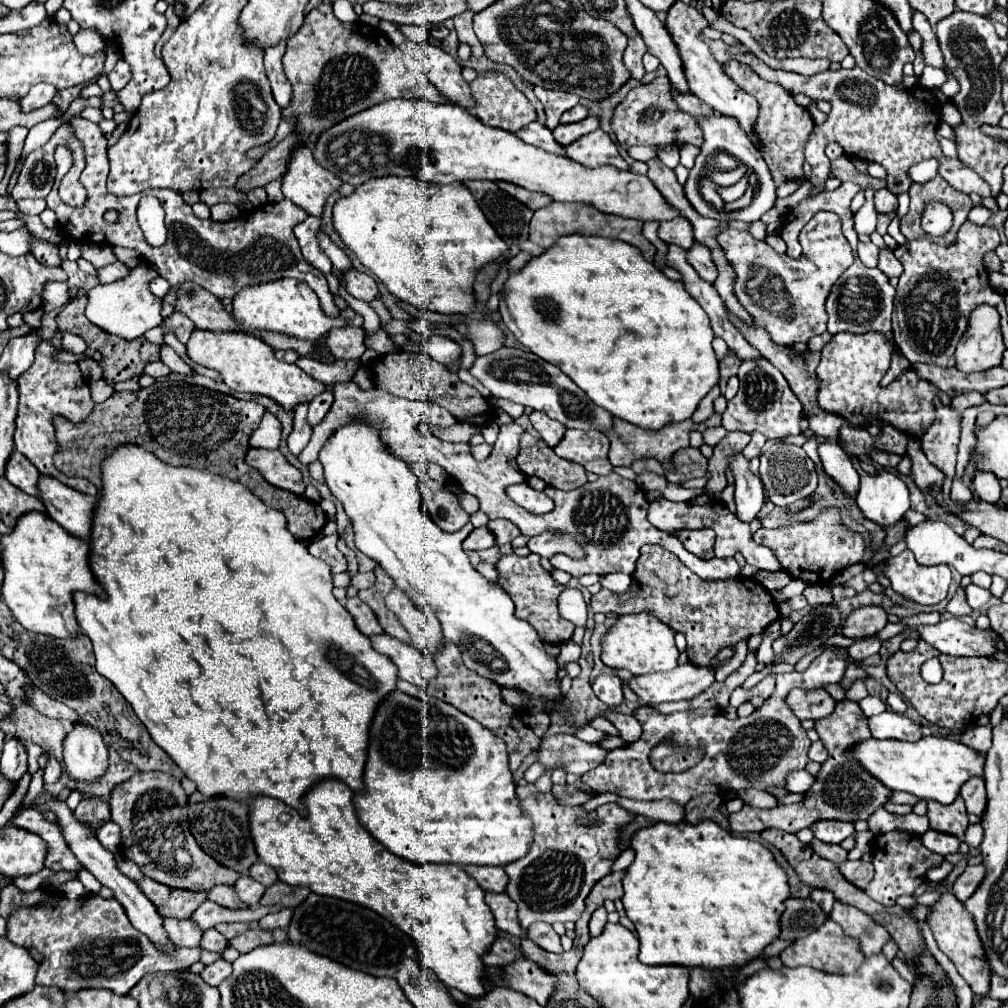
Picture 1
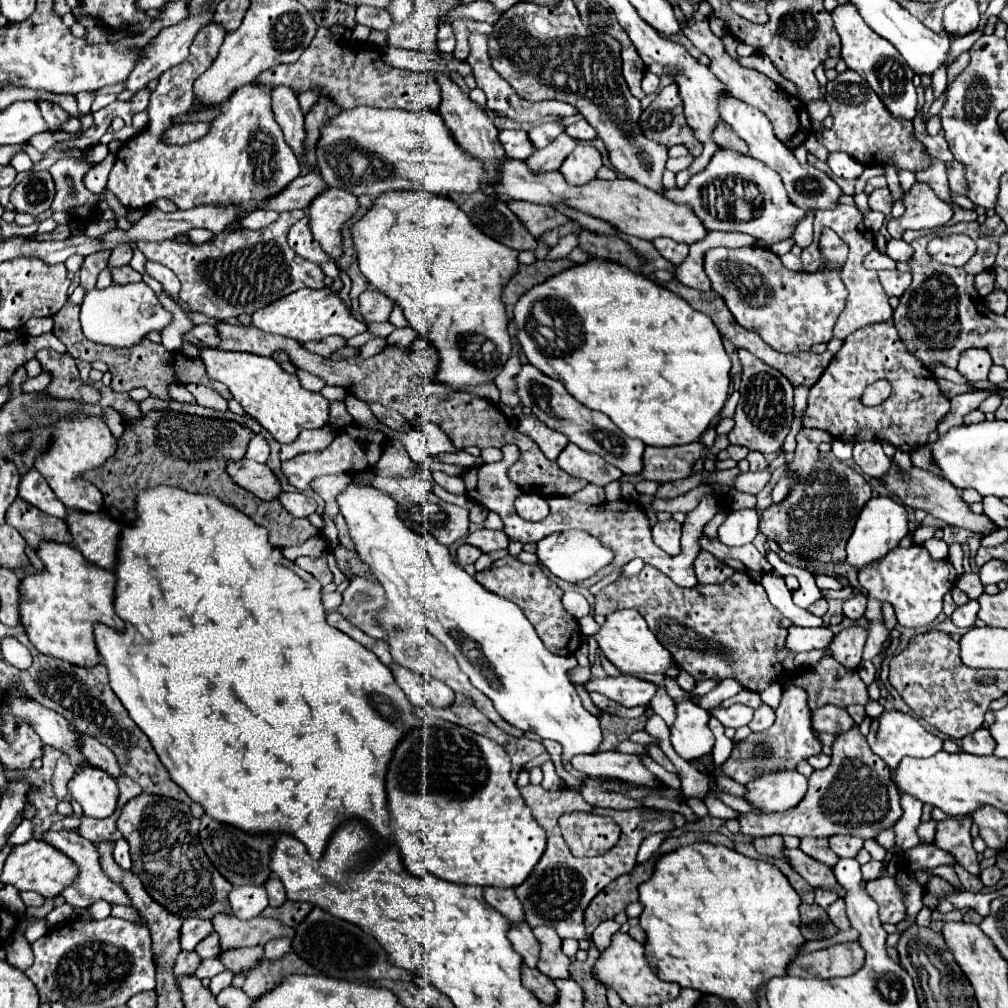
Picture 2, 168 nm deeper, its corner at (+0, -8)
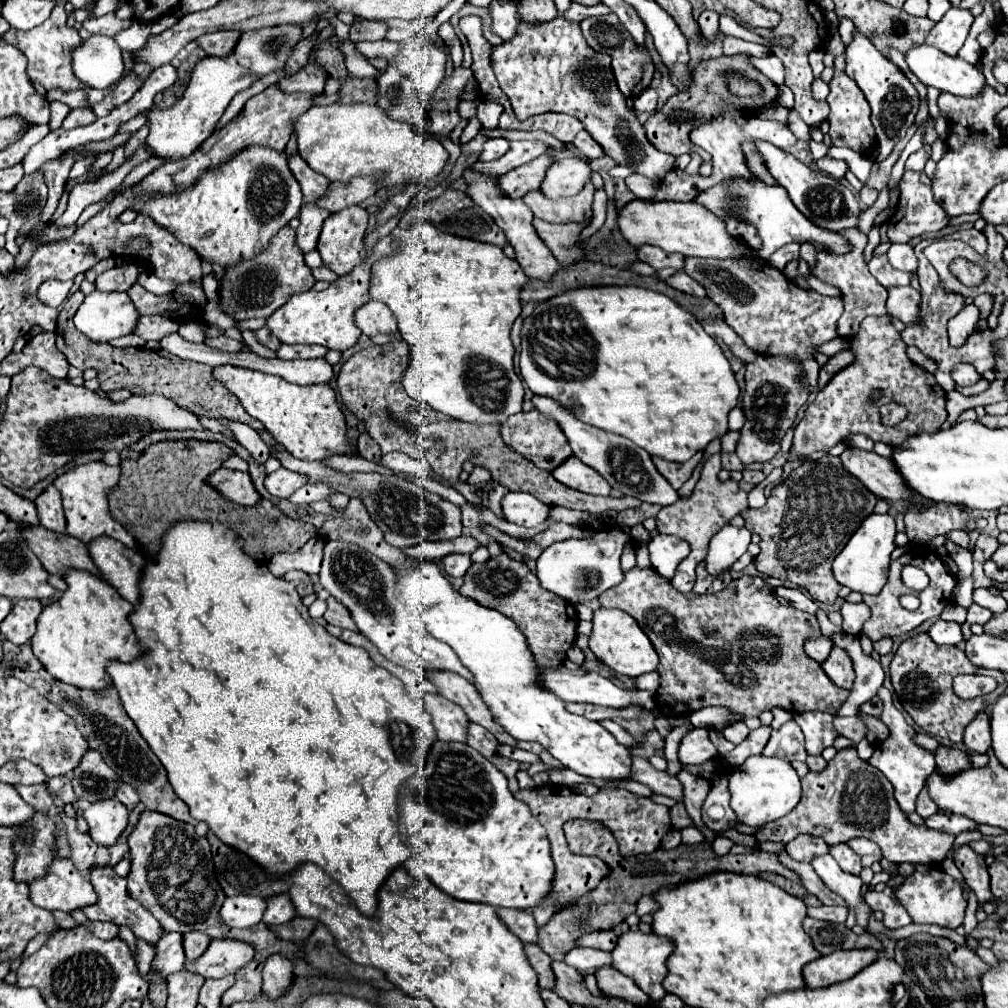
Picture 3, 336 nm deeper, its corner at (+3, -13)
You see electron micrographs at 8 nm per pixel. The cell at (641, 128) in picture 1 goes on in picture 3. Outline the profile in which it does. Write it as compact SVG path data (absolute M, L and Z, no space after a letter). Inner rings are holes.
M740 53L740 55L734 55L734 57L722 55L722 57L716 57L716 59L700 61L698 67L696 67L694 73L692 73L694 79L692 79L688 91L682 91L682 93L672 95L672 97L670 97L660 109L656 109L656 111L648 117L648 121L644 123L644 131L646 131L648 141L650 141L658 151L662 151L662 153L668 153L668 155L674 155L674 157L676 157L676 155L682 155L682 153L698 153L698 155L708 163L708 161L710 161L710 155L708 155L704 149L700 149L700 147L696 147L694 143L690 143L688 133L692 131L692 127L696 127L698 123L710 119L714 113L720 111L720 109L718 109L718 101L730 99L730 101L734 101L734 105L736 105L740 111L754 111L756 107L760 107L760 105L764 105L764 103L768 103L768 101L774 101L774 99L776 99L776 85L774 85L768 77L764 77L758 69L754 69L752 65L748 65L746 59L748 59L748 53ZM726 69L734 69L734 71L746 73L746 77L758 81L758 83L762 85L762 95L756 97L756 99L738 99L738 97L734 97L734 95L728 95L726 83L724 83L724 79L720 77L720 73L726 71Z

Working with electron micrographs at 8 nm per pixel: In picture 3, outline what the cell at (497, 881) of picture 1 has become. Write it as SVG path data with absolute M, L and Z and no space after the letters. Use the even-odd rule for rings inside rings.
M498 907L496 909L500 921L524 943L536 943L536 923L532 917L532 911L524 911L524 909L506 909L506 907Z

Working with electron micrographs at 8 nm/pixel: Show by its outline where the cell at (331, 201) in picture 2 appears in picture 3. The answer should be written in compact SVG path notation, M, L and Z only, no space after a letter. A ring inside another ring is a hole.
M350 205L342 211L330 213L324 221L318 251L322 255L324 267L336 275L350 273L364 259L364 231L368 223L368 211L360 205Z

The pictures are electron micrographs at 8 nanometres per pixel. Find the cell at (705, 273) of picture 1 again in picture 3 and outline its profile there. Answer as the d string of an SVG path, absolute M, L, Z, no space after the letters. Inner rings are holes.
M678 271L678 273L674 273L668 281L666 281L670 287L674 287L674 289L678 289L678 291L684 291L684 293L688 293L688 295L694 295L694 297L706 297L706 291L704 291L704 287L700 285L700 283L696 283L688 273L684 273L684 271Z

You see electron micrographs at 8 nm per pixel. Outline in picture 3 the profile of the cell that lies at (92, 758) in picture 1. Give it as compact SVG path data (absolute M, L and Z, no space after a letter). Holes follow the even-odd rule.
M100 799L84 809L84 819L98 845L112 845L128 823L128 809L118 799Z

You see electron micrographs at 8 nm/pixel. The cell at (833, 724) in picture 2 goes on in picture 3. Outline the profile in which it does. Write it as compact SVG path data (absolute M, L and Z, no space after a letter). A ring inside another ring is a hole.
M834 717L834 729L838 731L838 735L848 737L854 743L860 743L866 735L866 727L858 717Z

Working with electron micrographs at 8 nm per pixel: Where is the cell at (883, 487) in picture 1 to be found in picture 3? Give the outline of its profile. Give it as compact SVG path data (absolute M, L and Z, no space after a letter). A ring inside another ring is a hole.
M880 513L868 515L862 521L862 525L858 527L858 531L854 533L854 537L846 543L842 553L834 559L832 571L834 571L836 581L850 587L852 591L876 595L886 583L886 575L888 575L888 567L890 567L890 555L896 549L894 537L896 537L896 521L892 515L888 515L888 513L886 515L880 515Z

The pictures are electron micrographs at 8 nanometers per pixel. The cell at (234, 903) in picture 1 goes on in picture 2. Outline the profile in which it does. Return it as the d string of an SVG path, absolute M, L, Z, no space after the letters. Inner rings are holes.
M217 914L213 918L213 930L219 934L221 952L233 950L233 948L245 948L245 946L265 946L265 942L273 938L289 938L293 940L295 930L273 920L273 918L251 918L251 920L239 920L233 914Z

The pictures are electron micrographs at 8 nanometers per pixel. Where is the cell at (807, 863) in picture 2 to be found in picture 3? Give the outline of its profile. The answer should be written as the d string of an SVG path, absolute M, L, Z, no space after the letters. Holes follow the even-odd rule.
M588 819L566 821L564 835L574 854L590 855L590 851L592 851L592 855L600 857L602 861L606 861L610 865L612 873L594 891L590 891L582 899L578 899L578 903L574 907L562 911L562 913L556 913L538 931L538 945L542 947L542 951L546 951L556 961L562 961L564 953L570 951L572 947L576 947L574 939L578 939L580 935L584 935L588 931L604 931L604 929L610 929L610 927L622 923L630 913L636 911L636 901L640 895L652 895L664 885L676 885L686 879L696 879L710 871L734 871L734 873L748 873L748 875L756 875L760 871L772 871L772 873L784 875L792 881L800 881L798 873L784 867L776 853L766 853L766 851L750 851L744 855L726 853L726 855L718 857L712 851L712 845L708 841L704 841L698 845L678 845L676 849L670 849L670 851L656 849L654 853L648 853L648 855L624 859L624 857L620 857L618 843L612 837L608 827L604 827L598 821L588 821ZM584 833L590 839L588 843L582 843Z

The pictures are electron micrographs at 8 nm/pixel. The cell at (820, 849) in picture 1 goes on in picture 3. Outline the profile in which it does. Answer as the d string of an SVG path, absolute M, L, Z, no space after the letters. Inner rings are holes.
M798 835L794 841L786 845L786 853L796 861L812 863L814 857L828 853L828 845L824 839L810 837L810 835Z

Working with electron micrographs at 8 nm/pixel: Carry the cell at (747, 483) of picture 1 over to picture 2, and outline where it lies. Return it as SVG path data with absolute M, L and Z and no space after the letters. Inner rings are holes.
M735 510L719 526L719 542L725 546L745 546L757 536L757 510Z

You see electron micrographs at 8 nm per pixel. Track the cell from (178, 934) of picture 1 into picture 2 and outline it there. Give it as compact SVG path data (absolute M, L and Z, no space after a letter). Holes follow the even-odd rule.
M181 952L177 956L173 974L175 976L191 976L191 974L195 974L199 964L201 964L201 958L197 958L197 952Z

